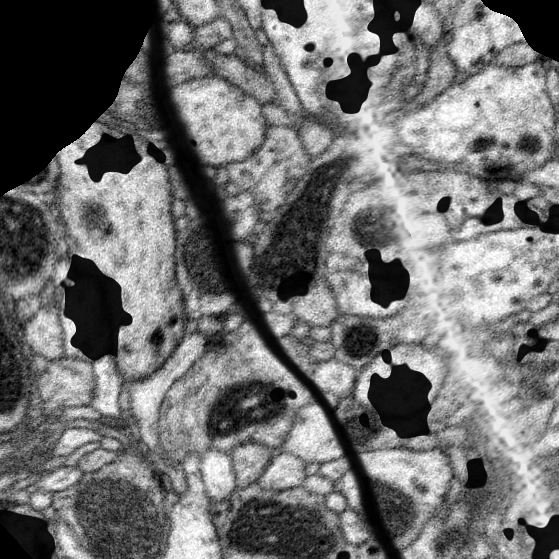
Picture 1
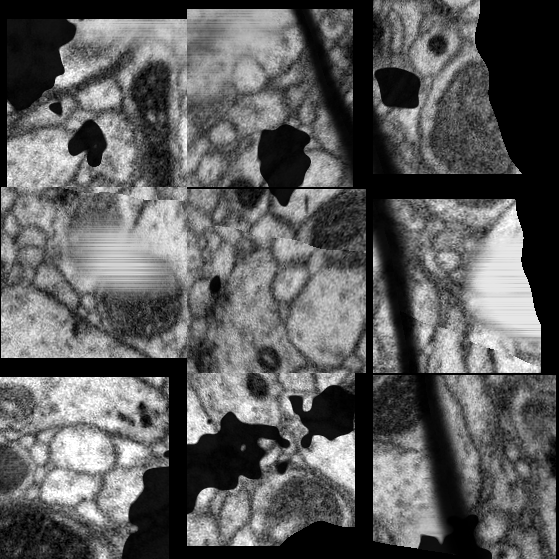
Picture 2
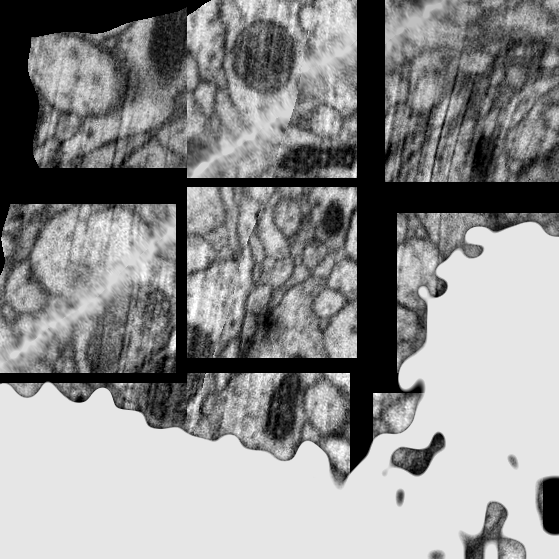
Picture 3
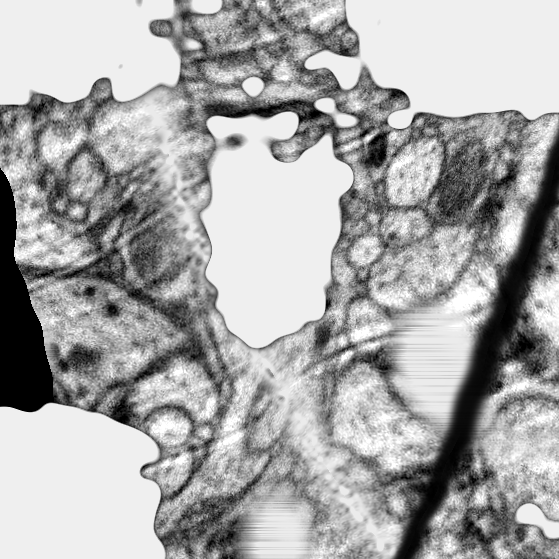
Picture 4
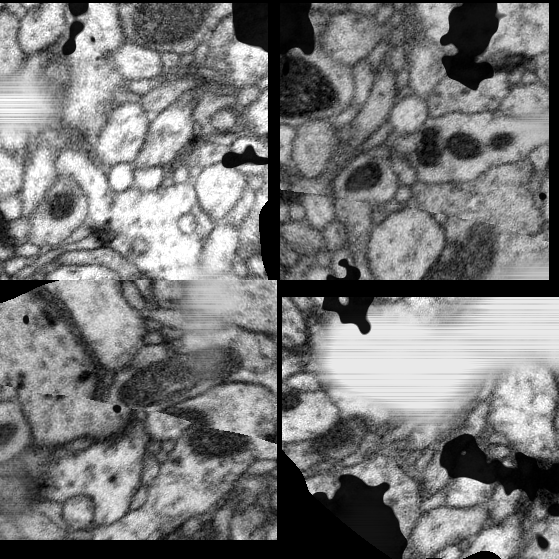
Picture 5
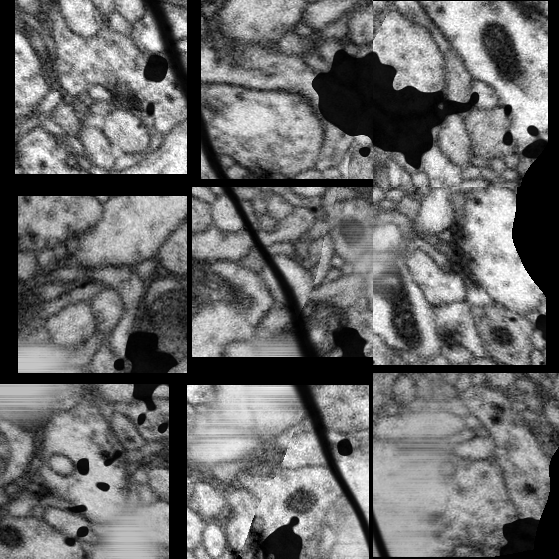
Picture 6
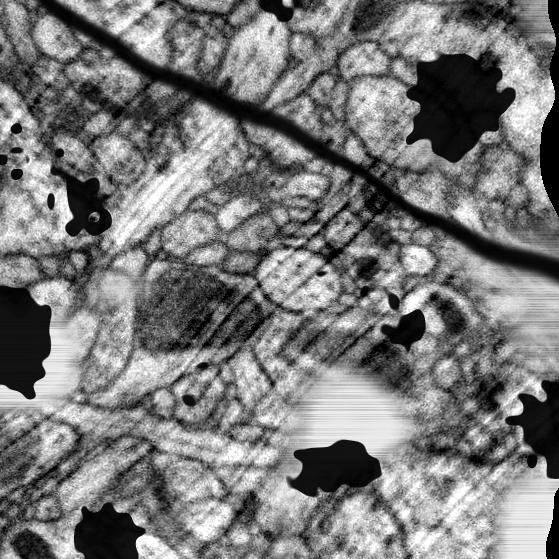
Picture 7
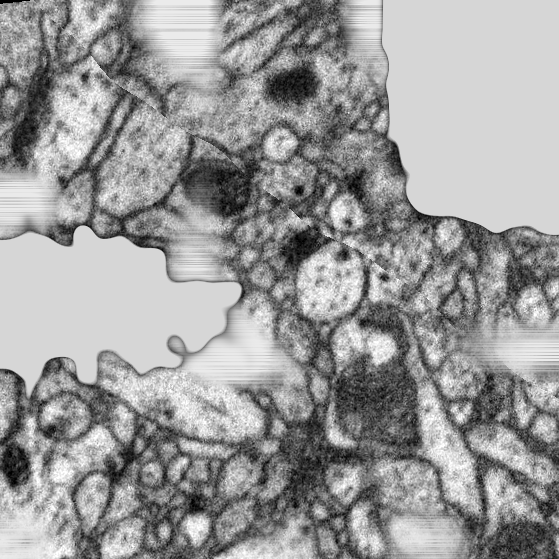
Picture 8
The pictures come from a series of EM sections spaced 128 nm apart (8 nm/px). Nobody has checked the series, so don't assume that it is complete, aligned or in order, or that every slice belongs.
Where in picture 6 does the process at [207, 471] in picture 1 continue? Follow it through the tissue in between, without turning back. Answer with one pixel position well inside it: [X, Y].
[71, 326]

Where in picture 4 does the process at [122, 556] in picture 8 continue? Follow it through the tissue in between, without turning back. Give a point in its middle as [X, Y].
[164, 474]

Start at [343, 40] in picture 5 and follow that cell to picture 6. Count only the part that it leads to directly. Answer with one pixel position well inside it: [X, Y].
[443, 177]

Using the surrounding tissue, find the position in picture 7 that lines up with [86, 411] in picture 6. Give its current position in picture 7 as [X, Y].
[126, 397]

